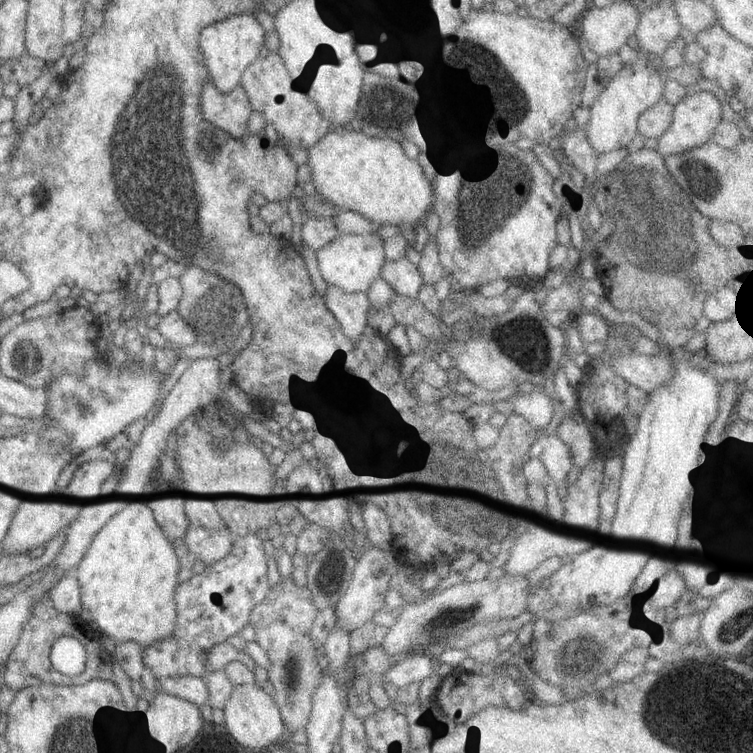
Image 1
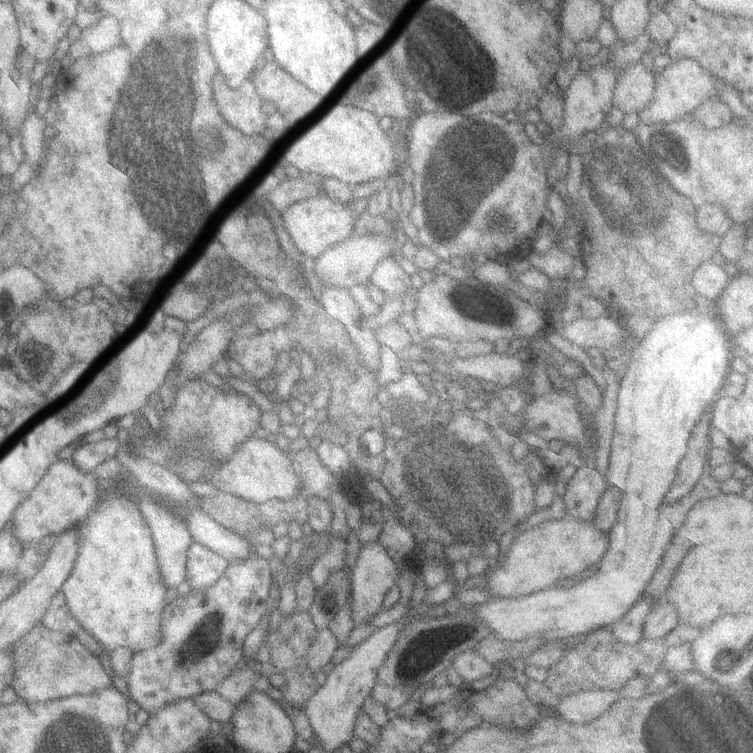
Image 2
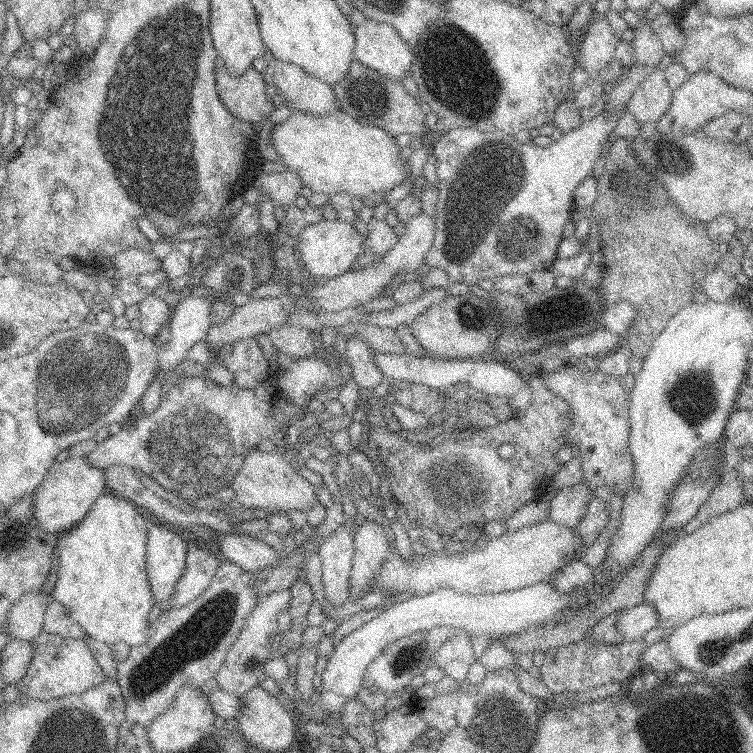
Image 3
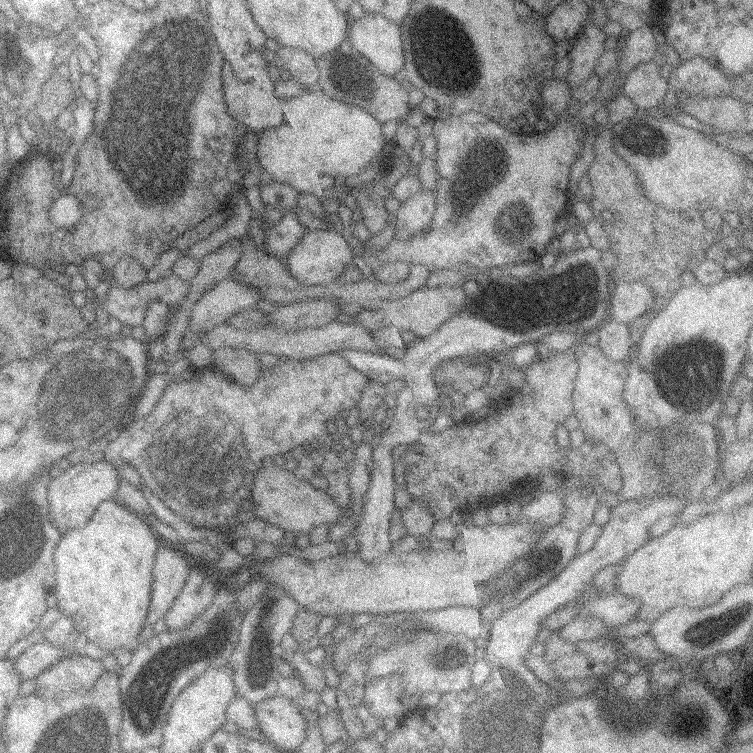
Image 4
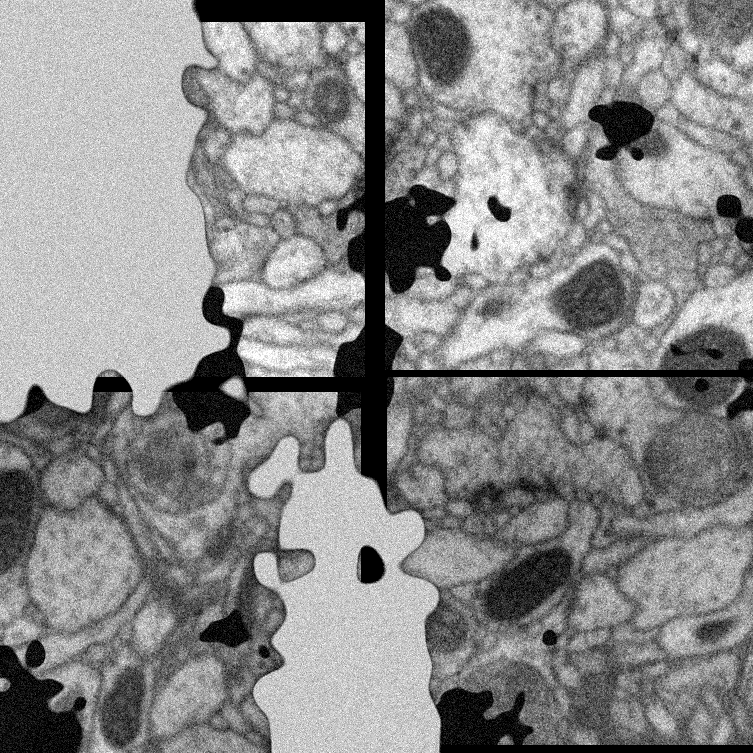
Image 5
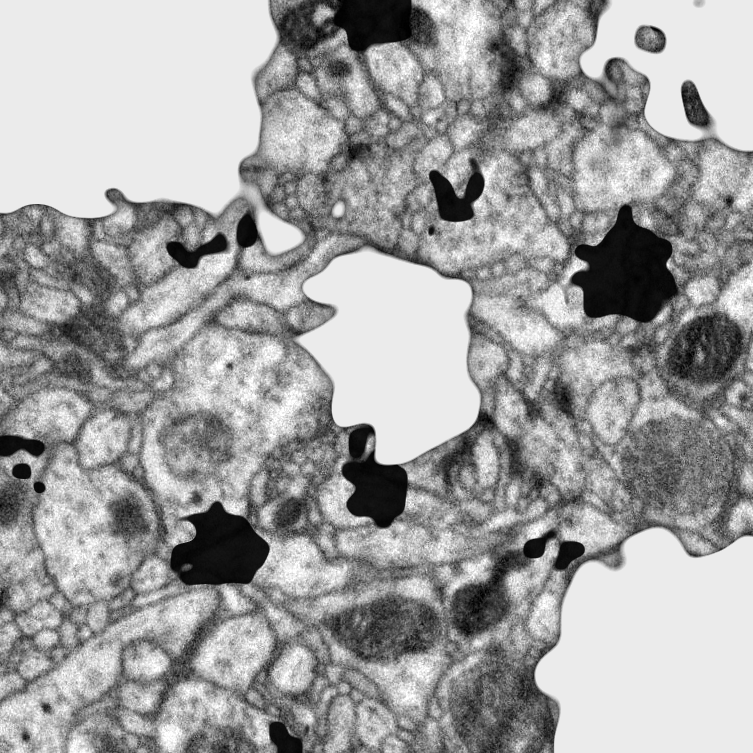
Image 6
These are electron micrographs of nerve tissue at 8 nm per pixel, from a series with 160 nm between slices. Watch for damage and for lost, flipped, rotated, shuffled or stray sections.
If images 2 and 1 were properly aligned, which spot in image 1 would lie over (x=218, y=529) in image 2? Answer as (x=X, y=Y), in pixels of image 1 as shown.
(x=218, y=517)

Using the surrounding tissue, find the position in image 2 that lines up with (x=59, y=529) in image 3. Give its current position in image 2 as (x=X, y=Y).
(x=57, y=523)

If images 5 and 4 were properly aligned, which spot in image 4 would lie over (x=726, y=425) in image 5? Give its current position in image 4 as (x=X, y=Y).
(x=711, y=421)

